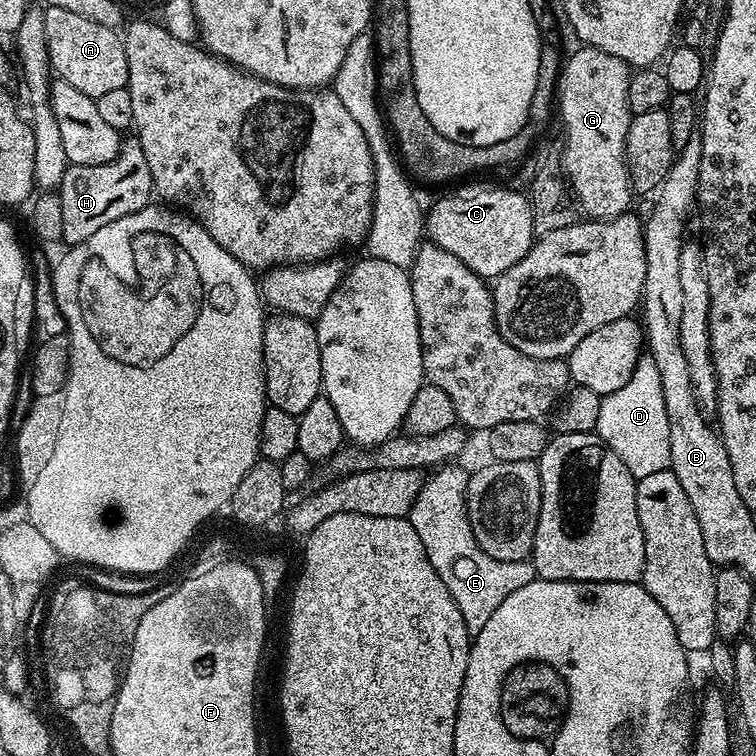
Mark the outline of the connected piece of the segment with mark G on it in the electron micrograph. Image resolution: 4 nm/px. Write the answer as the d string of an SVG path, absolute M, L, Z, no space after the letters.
M587 46L568 56L559 69L558 120L560 116L564 123L562 172L571 195L576 195L579 211L594 220L625 215L634 199L624 161L626 130L630 130L633 118L628 109L629 75L630 66L622 58Z

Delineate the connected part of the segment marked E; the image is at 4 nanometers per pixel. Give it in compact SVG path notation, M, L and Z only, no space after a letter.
M456 466L437 467L425 479L406 519L412 523L414 530L418 530L418 538L422 538L422 546L426 546L430 566L434 566L434 570L438 570L438 578L446 582L446 590L450 590L450 598L454 598L454 606L458 606L462 622L466 622L469 633L474 634L486 626L486 618L491 618L505 598L510 598L514 590L537 579L537 575L536 568L528 560L502 562L498 558L490 558L490 554L478 546L478 538L474 538L468 517L469 473L452 467Z

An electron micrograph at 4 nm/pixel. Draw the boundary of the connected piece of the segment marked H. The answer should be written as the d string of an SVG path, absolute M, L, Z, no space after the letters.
M125 139L119 154L110 162L102 162L102 166L71 165L62 178L58 195L62 202L62 240L68 246L86 242L90 234L102 230L109 222L149 207L148 199L153 199L154 189L140 141Z

